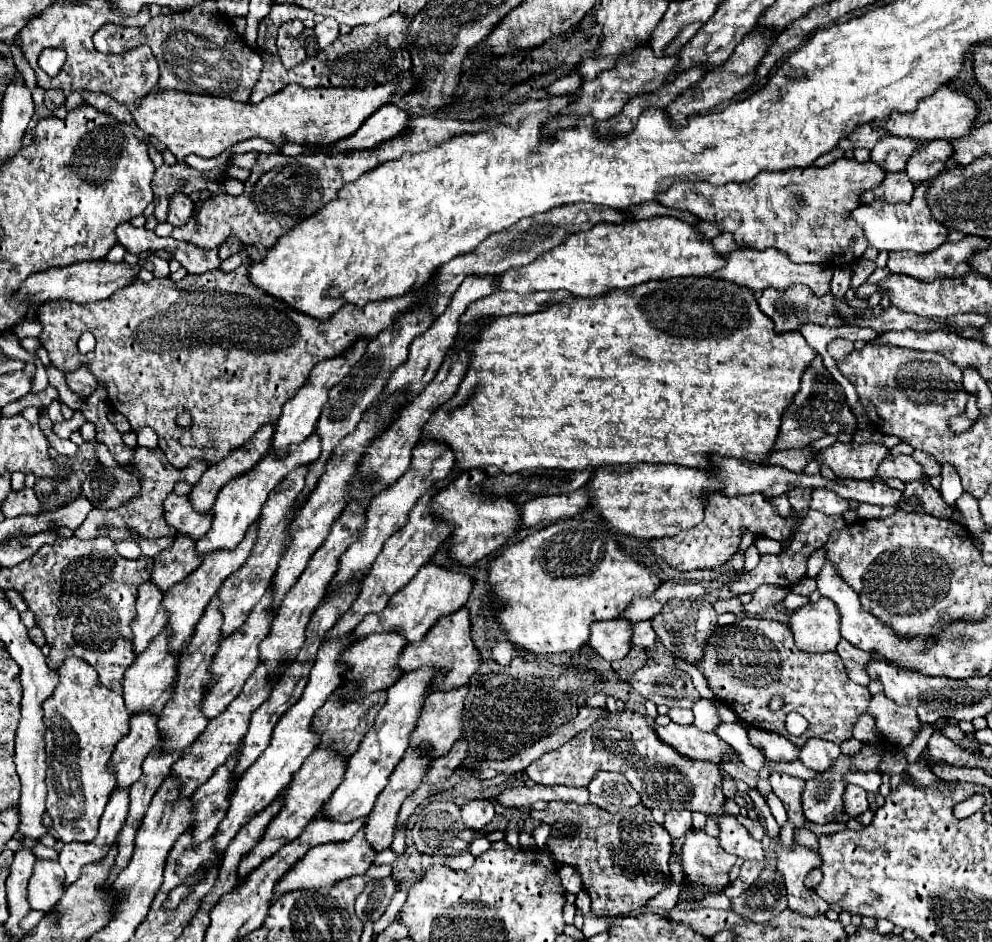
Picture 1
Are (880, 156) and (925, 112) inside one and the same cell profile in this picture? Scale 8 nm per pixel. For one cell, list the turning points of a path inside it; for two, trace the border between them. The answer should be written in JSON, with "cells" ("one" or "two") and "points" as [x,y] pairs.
{"cells":"two","points":[[887,134],[896,137],[915,139],[916,141],[921,142]]}

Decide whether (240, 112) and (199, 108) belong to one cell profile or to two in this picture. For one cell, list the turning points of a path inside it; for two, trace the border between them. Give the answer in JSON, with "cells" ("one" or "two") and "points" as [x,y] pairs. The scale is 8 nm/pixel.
{"cells":"one","points":[[219,115]]}

